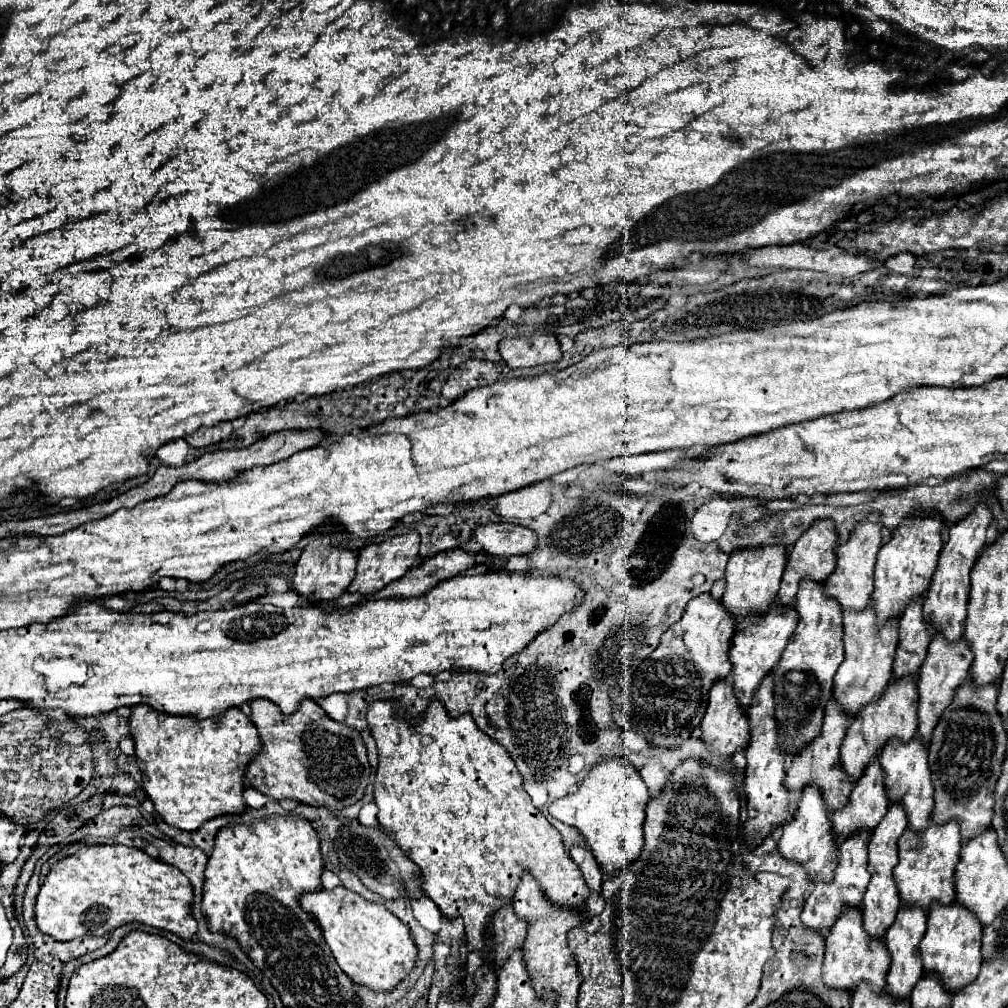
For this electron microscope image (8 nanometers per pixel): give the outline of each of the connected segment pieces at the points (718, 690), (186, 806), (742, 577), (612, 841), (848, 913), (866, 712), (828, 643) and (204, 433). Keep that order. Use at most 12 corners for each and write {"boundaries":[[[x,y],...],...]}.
{"boundaries":[[[718,679],[708,693],[702,739],[722,755],[750,741],[734,687]],[[130,707],[142,787],[182,831],[246,809],[254,723]],[[786,545],[732,551],[722,603],[732,617],[776,599]],[[600,759],[550,815],[578,827],[602,871],[642,851],[650,795],[638,769]],[[846,905],[826,935],[824,983],[886,985],[890,953]],[[890,679],[852,719],[842,769],[858,779],[888,739],[918,729],[916,679]],[[802,579],[774,669],[780,743],[818,735],[844,659],[842,609]],[[232,423],[200,427],[186,441],[190,447],[208,447],[228,439]]]}

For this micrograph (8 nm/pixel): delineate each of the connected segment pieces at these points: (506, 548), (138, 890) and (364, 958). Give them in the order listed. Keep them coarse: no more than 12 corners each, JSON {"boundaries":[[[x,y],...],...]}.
{"boundaries":[[[514,523],[474,527],[488,555],[528,555],[536,533]],[[126,845],[56,861],[42,935],[104,937],[140,921],[196,935],[192,887]],[[338,885],[300,895],[340,969],[374,991],[416,945],[384,905]]]}

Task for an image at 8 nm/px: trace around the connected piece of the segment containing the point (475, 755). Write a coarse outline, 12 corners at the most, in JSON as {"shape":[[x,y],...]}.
{"shape":[[432,699],[372,701],[378,823],[482,949],[522,871],[580,867],[506,747]]}

